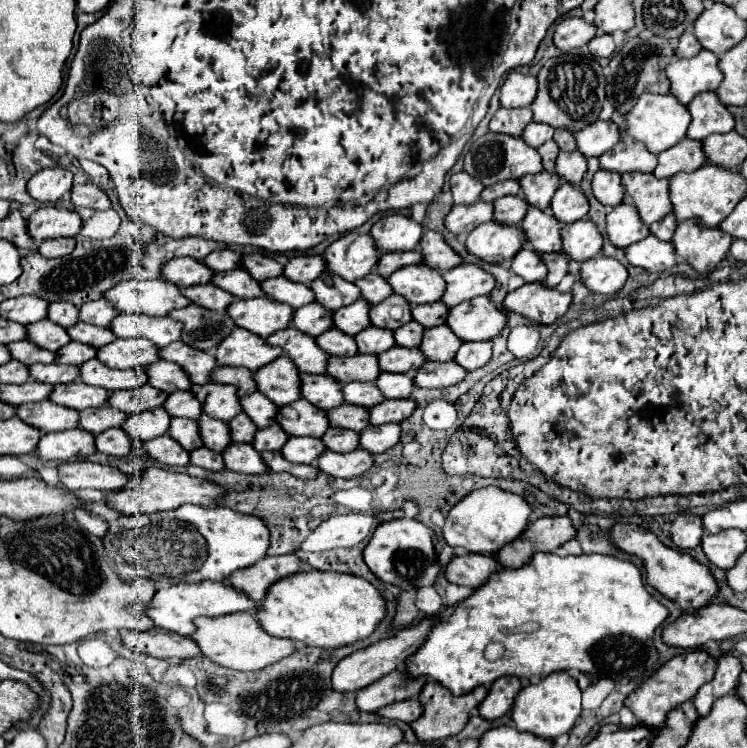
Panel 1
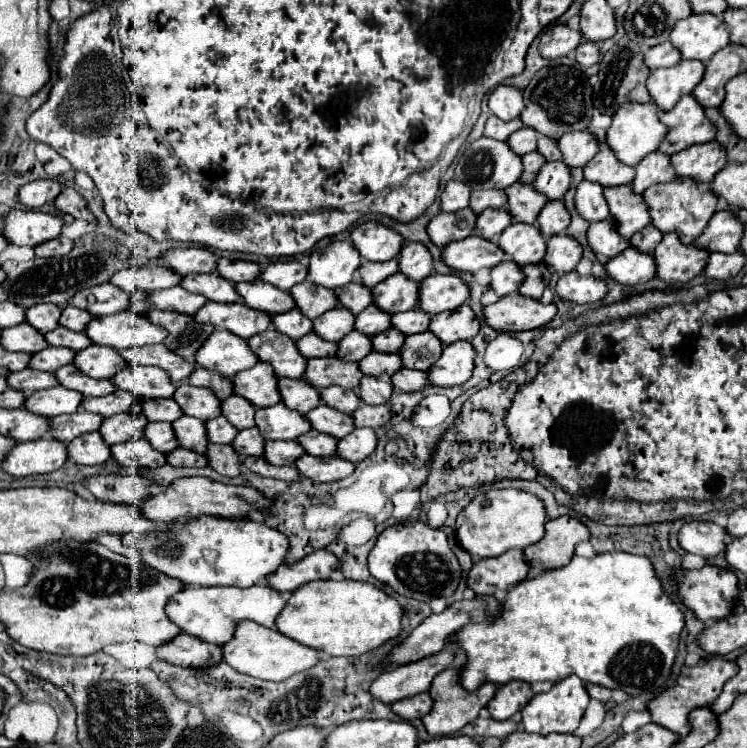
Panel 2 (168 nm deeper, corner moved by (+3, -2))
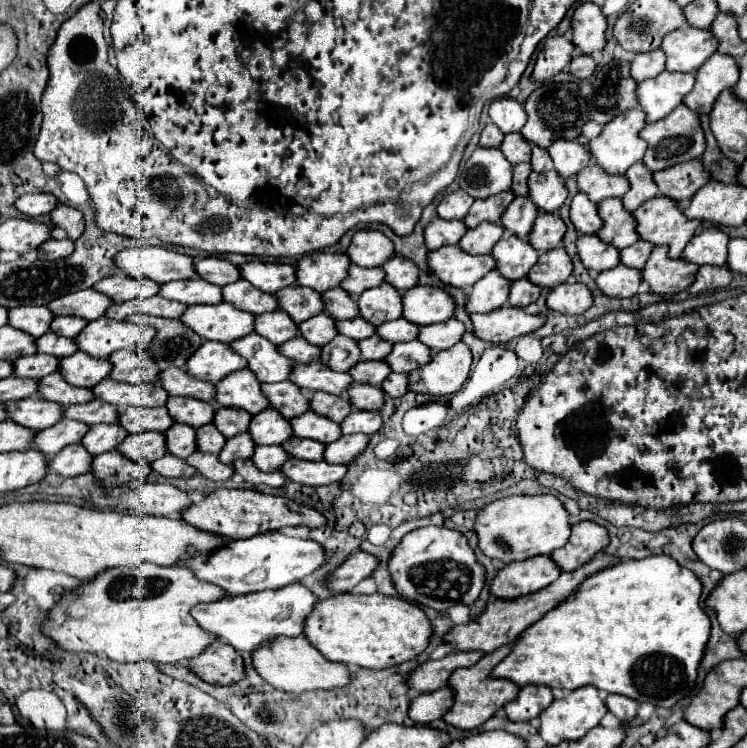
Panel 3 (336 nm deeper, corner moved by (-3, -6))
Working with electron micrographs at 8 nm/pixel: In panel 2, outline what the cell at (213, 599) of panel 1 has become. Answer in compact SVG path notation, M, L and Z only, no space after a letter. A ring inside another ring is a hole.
M187 586L181 594L177 592L173 596L165 612L169 620L173 620L185 634L223 646L233 638L233 632L241 620L253 620L265 628L273 628L285 604L287 604L287 598L269 586L253 586L247 590L221 588L221 586L213 586L213 588Z

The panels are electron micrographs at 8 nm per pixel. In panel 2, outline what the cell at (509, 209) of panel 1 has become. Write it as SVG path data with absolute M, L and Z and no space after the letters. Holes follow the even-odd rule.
M485 210L477 216L473 234L483 240L497 240L497 236L511 224L511 216L505 210Z

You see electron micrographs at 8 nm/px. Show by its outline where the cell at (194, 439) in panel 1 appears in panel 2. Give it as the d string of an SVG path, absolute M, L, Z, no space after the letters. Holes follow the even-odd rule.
M151 422L145 426L143 430L143 438L159 452L171 452L173 448L177 448L177 440L173 436L173 428L171 424L161 424L161 422Z

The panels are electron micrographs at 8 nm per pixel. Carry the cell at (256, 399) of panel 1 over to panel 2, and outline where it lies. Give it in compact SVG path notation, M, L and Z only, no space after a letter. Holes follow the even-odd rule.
M229 396L221 402L221 416L225 416L237 430L251 428L255 408L249 406L247 400L241 400L241 396Z

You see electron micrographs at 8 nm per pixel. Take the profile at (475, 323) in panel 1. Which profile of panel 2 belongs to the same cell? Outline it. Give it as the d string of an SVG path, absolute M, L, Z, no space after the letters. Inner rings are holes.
M463 304L453 312L441 312L437 316L431 316L429 332L433 332L443 344L473 340L473 336L479 332L479 320L475 318L473 310Z

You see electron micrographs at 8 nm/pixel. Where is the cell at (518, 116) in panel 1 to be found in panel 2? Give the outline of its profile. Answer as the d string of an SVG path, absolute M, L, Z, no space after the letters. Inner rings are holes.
M489 116L487 124L485 124L485 132L483 136L487 138L495 138L495 140L507 140L511 132L519 130L523 124L521 120L511 120L511 122L503 122L503 120L497 120L497 116Z

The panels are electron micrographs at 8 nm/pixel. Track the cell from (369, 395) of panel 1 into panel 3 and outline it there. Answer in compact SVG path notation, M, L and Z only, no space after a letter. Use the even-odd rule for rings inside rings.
M313 392L311 406L321 416L327 416L333 422L343 422L351 414L351 402L347 398L327 394L327 392Z

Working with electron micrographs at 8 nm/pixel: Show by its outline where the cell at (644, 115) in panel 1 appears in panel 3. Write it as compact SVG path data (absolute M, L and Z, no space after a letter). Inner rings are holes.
M641 108L627 110L615 116L605 124L601 136L587 144L589 152L595 156L599 166L609 174L623 174L631 164L643 160L643 152L647 150L647 142L639 136L645 128L645 112Z

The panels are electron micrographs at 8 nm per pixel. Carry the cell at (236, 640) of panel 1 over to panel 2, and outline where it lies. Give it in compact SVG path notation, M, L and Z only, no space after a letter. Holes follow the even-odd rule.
M241 622L231 644L223 646L223 660L241 674L271 682L283 682L293 674L313 668L319 662L319 652L283 636L273 628L265 628L257 622Z

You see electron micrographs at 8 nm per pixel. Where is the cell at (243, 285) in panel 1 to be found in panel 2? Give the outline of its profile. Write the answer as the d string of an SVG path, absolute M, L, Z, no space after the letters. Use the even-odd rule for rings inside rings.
M215 272L183 276L179 286L193 294L201 294L211 302L235 302L235 300L217 300L217 298L237 298L237 292L233 292L233 284L229 284L229 280L221 280L221 276L217 276Z

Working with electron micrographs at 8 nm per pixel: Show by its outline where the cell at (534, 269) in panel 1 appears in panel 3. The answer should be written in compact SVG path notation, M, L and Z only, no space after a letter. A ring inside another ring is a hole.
M491 270L471 288L467 300L467 312L491 312L503 306L509 300L507 296L509 290L511 290L511 282L503 280L499 272Z

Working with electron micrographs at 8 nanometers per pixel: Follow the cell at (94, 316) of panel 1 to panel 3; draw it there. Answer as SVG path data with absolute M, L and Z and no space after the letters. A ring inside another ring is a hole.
M55 316L53 324L51 324L51 332L65 336L65 338L75 338L75 336L79 336L79 332L85 326L87 326L87 322L75 318L75 316Z

